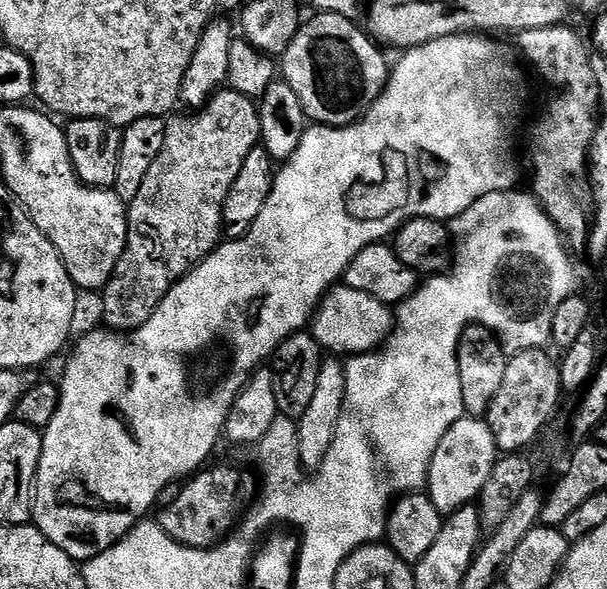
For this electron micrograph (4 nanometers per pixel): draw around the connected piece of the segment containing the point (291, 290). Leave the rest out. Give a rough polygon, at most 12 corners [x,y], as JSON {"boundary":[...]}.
{"boundary":[[404,51],[246,234],[68,351],[31,522],[81,564],[210,461],[363,248],[516,187],[514,51]]}

